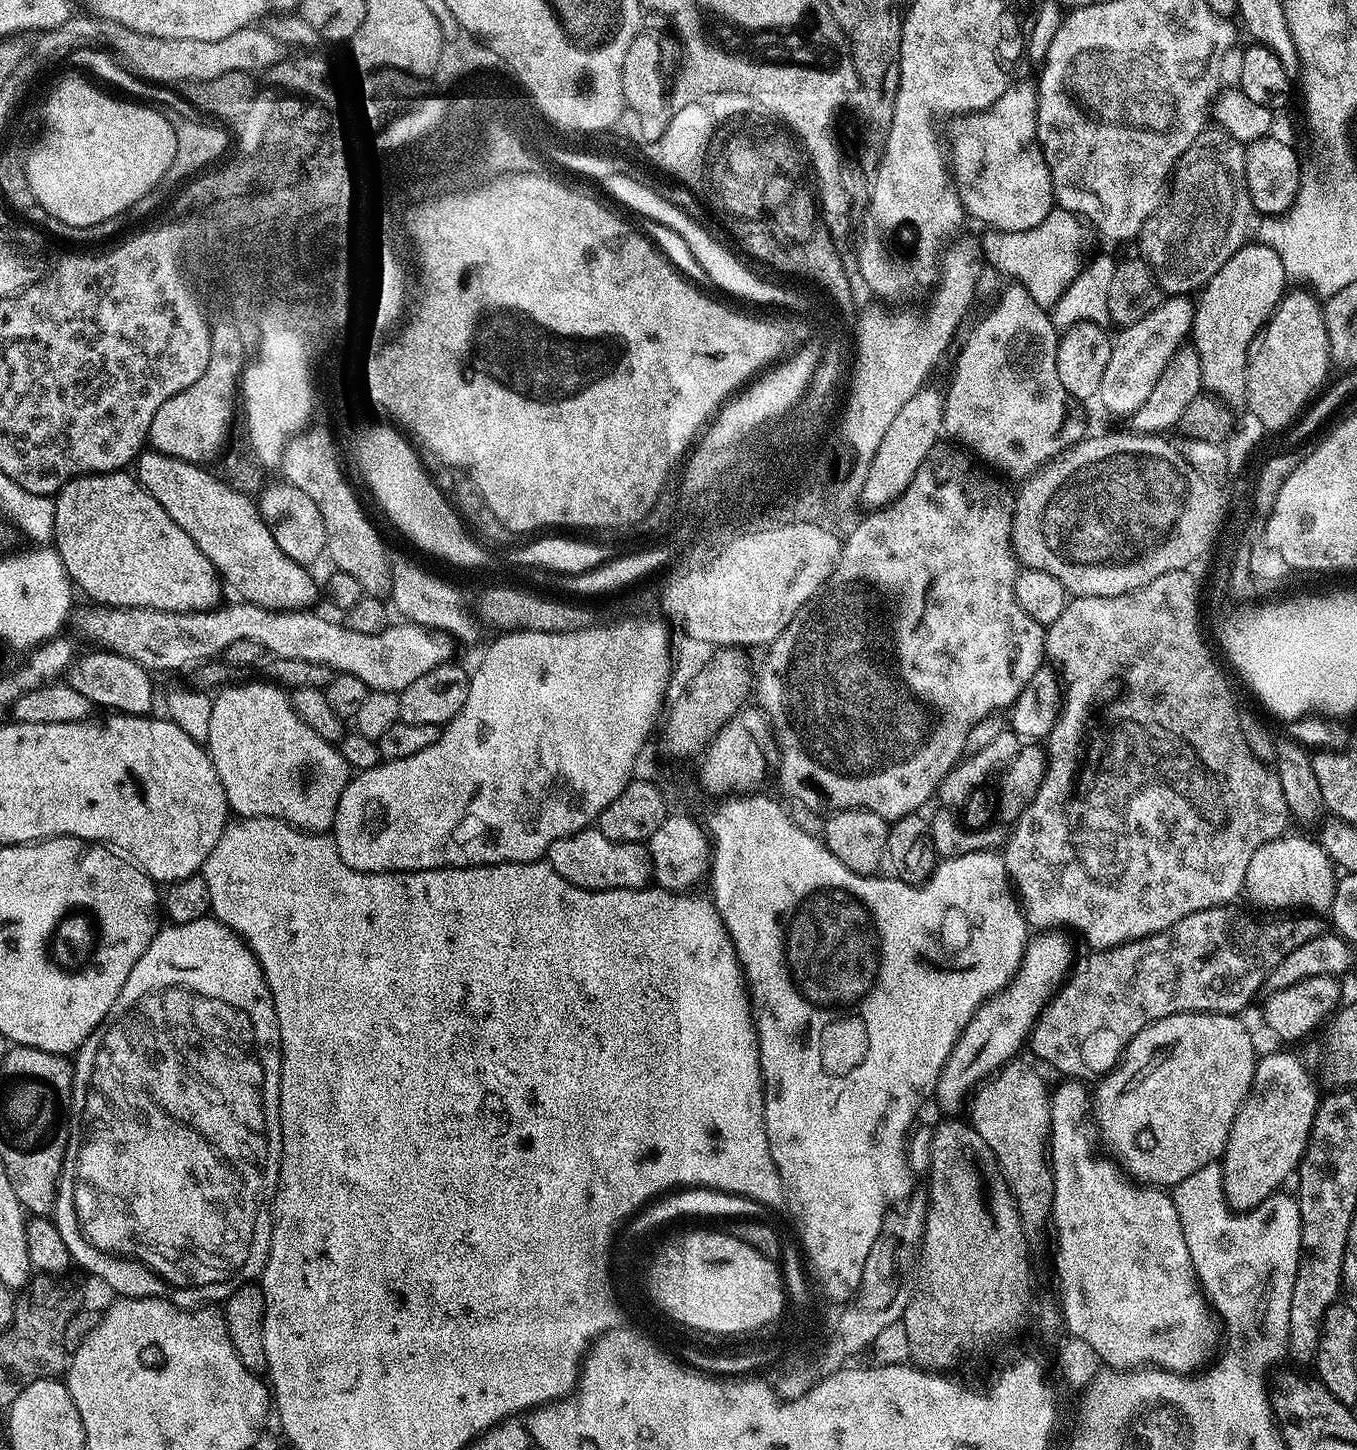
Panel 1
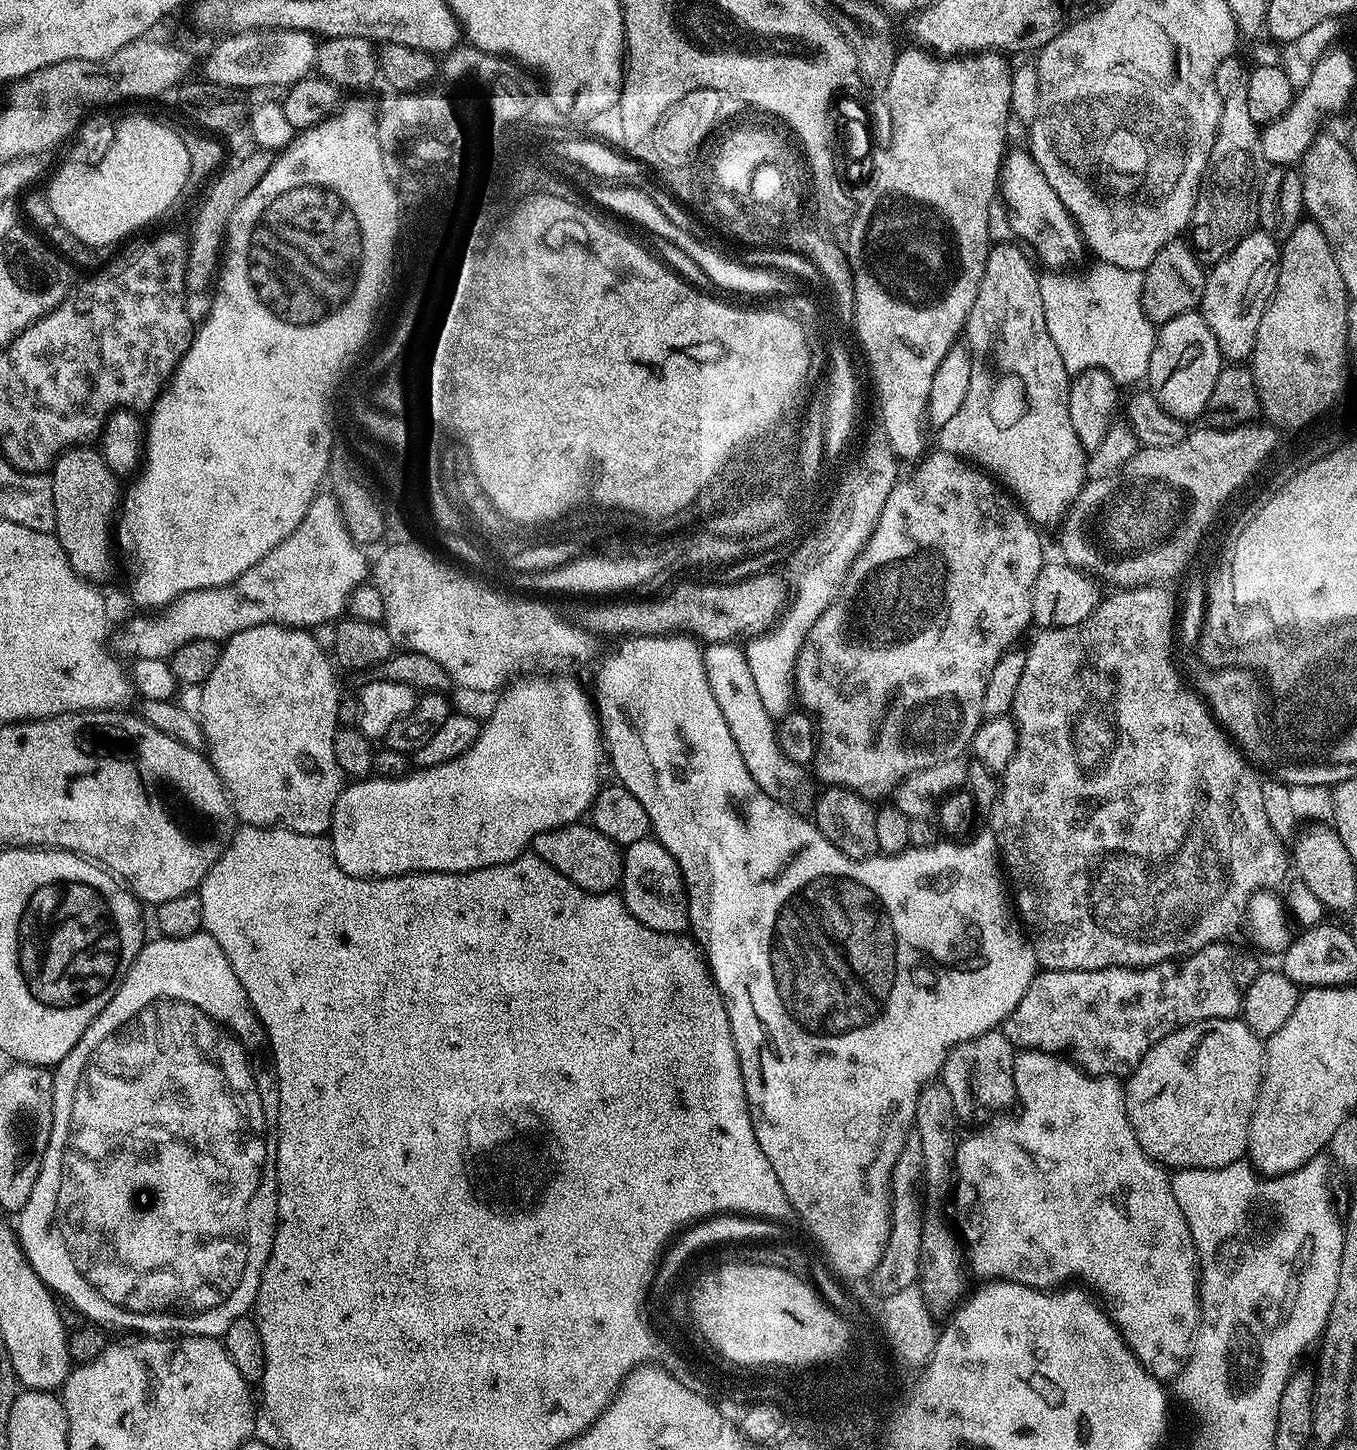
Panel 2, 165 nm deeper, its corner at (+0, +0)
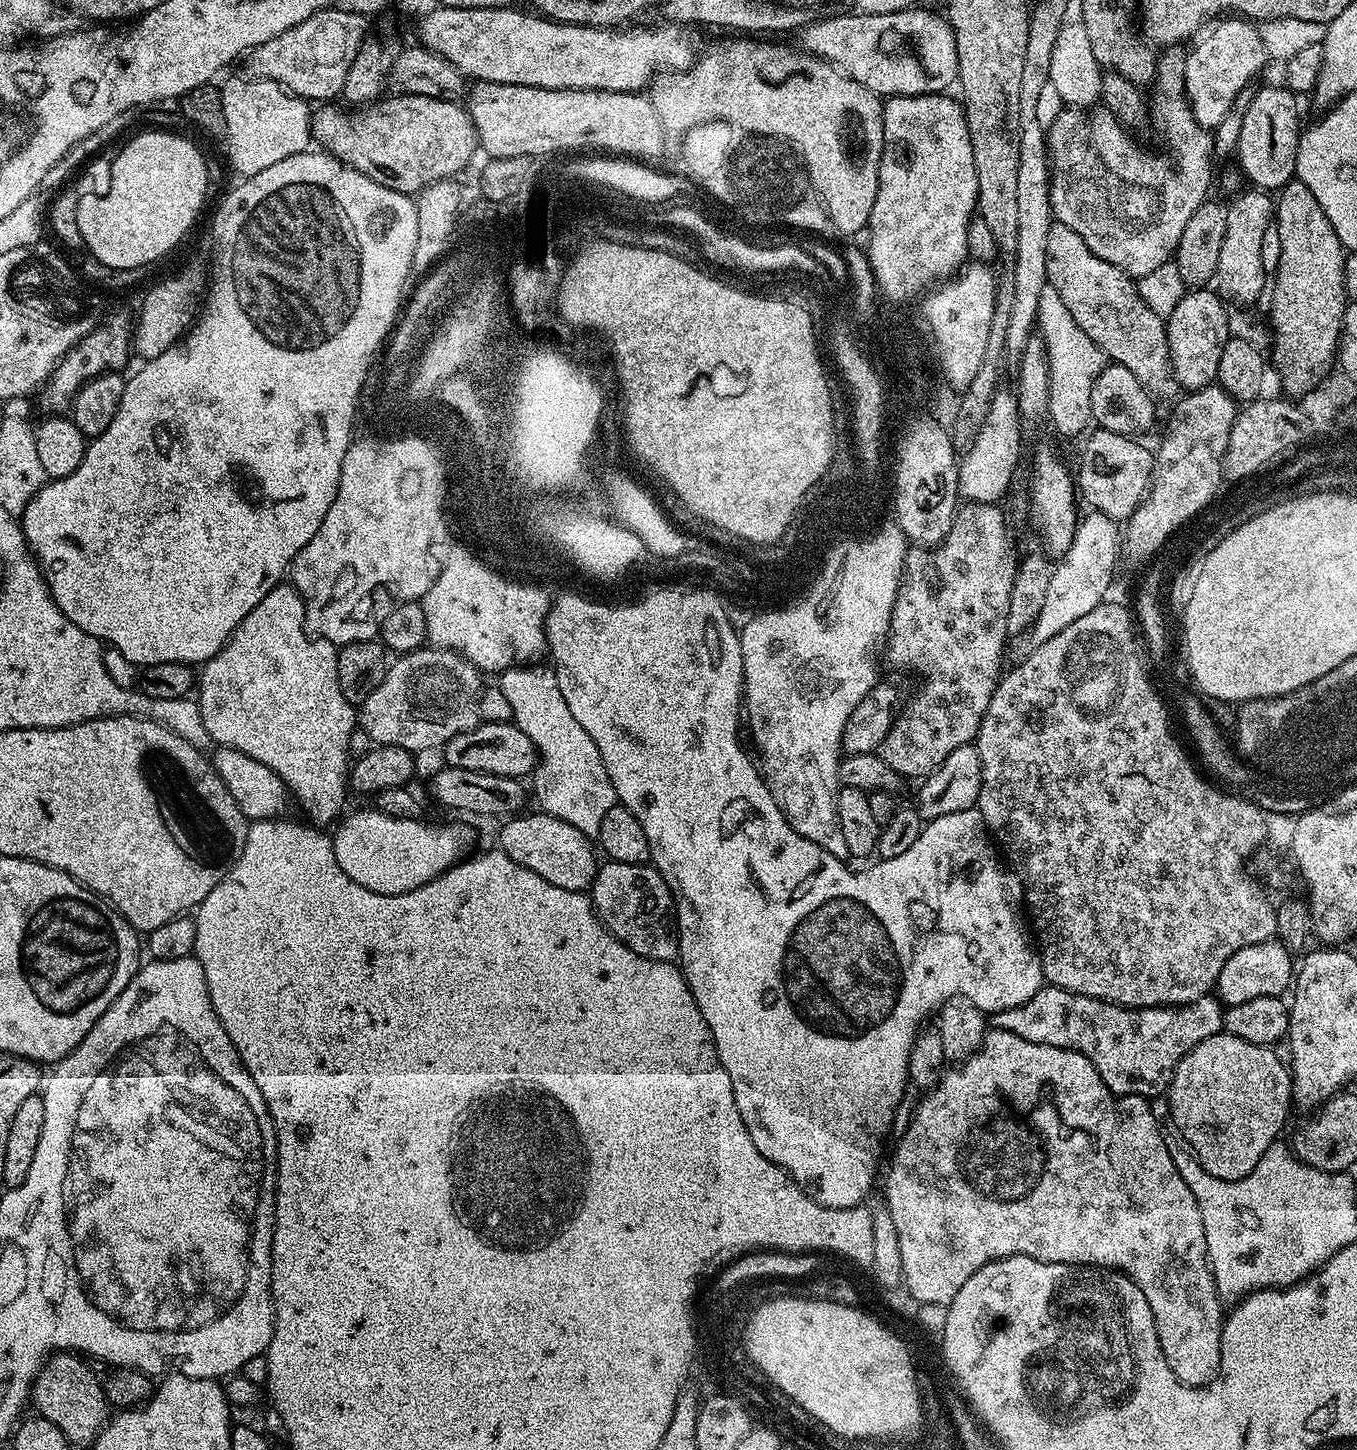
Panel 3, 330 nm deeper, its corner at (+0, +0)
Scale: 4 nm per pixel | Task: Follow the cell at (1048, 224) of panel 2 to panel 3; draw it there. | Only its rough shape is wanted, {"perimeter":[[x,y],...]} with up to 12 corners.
{"perimeter":[[1053,223],[1048,283],[1154,398],[1175,397],[1165,317]]}

